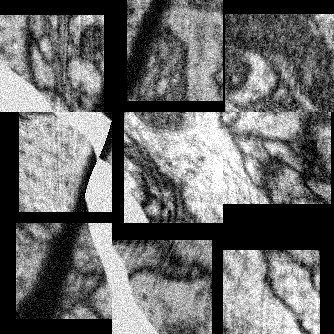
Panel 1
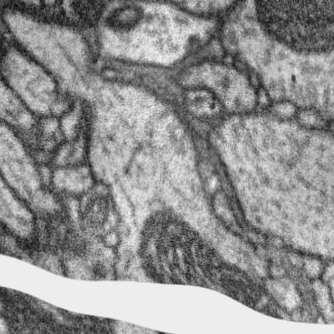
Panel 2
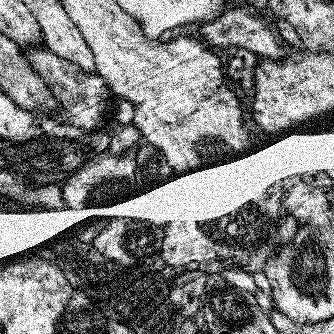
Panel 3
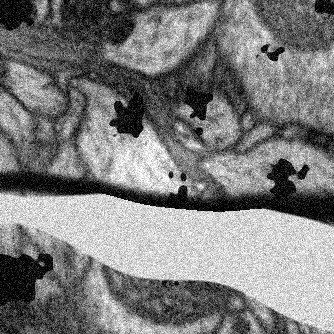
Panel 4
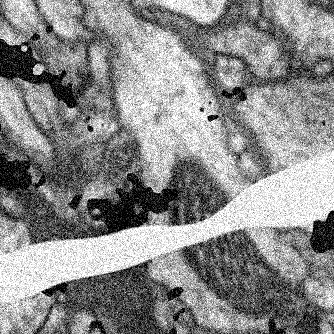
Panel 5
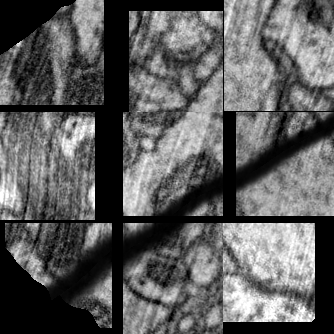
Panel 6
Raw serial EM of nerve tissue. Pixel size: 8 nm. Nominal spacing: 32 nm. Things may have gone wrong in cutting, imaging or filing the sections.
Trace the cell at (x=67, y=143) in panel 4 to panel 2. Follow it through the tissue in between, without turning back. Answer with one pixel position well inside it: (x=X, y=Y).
(x=74, y=181)

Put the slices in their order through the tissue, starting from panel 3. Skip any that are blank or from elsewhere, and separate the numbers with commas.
3, 1, 6, 5, 2, 4

